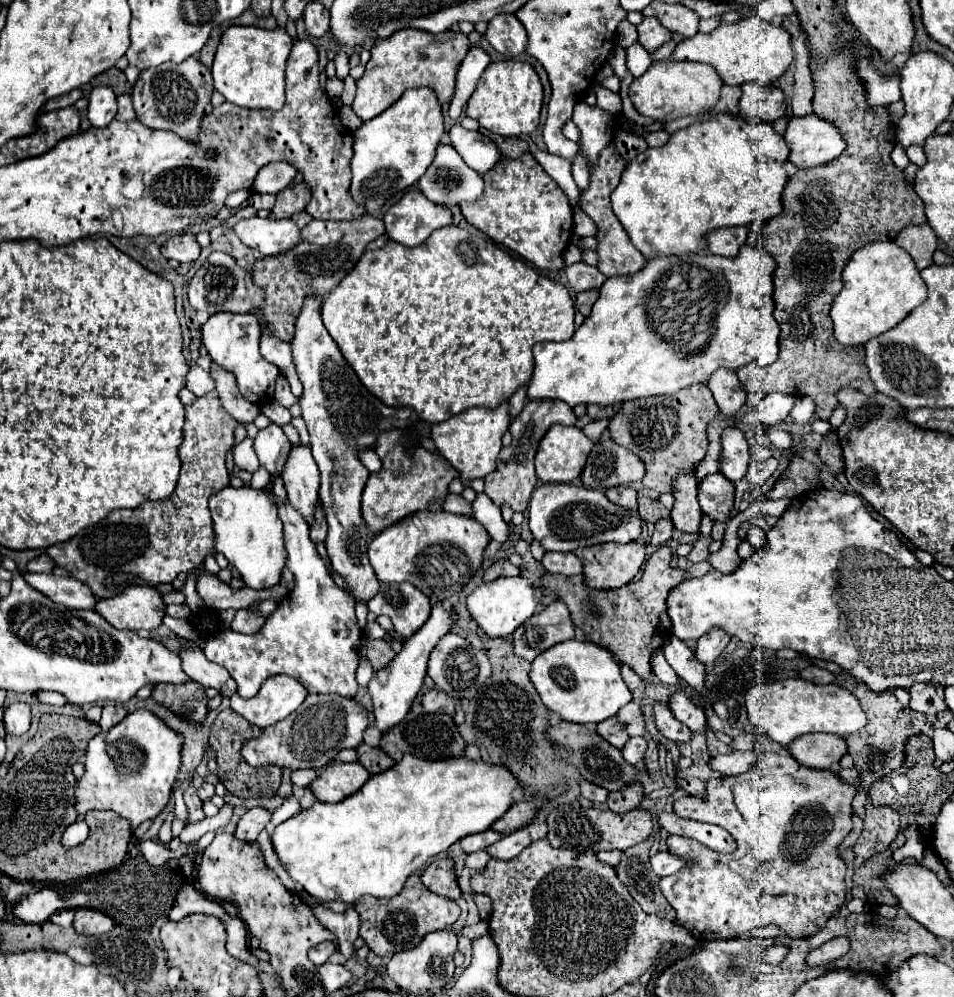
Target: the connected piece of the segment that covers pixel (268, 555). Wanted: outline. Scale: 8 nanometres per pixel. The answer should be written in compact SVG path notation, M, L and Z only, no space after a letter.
M224 487L218 495L210 499L210 511L214 521L214 551L222 553L232 567L236 567L250 589L268 589L280 583L282 569L286 567L286 549L284 549L284 531L278 517L276 503L262 489L232 489Z

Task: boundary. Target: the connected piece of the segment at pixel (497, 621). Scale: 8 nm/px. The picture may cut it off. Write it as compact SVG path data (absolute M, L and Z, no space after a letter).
M502 577L502 579L482 583L480 587L476 587L466 597L466 609L468 609L468 615L478 623L478 627L490 639L496 639L496 637L512 635L516 627L520 627L520 623L532 617L532 613L540 605L540 599L542 599L542 591L528 585L524 577Z

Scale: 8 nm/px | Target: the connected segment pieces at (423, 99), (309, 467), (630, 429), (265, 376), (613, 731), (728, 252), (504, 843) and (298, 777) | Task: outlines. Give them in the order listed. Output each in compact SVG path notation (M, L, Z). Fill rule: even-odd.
M430 87L408 89L392 107L366 121L354 131L354 159L350 193L368 211L380 209L388 199L414 185L434 159L440 137L444 135L444 115L438 95Z
M304 443L292 445L282 469L282 479L284 479L284 487L290 503L312 525L314 521L312 513L318 501L318 489L320 489L320 471L316 467L316 461L308 445Z
M692 385L674 395L624 401L622 409L610 419L608 429L618 445L634 451L644 461L644 487L658 493L672 493L674 477L682 475L682 471L688 473L696 469L704 459L708 449L706 427L718 415L720 409L712 397L712 391L706 385Z
M218 313L212 315L204 327L202 327L202 343L208 349L210 357L224 367L226 371L232 371L238 383L240 393L252 401L254 405L266 405L274 399L274 381L280 375L280 369L274 363L268 363L260 349L260 321L256 315L234 315L234 313Z
M616 717L598 723L598 735L604 737L610 745L614 745L618 749L622 749L626 745L626 741L630 739L626 733L626 727Z
M728 227L728 229L716 229L708 235L708 253L712 255L724 255L724 257L736 257L740 247L746 243L750 233L750 227Z
M524 827L524 829L510 833L510 835L504 835L498 843L494 843L494 847L488 847L486 851L498 859L510 859L510 857L516 857L524 847L528 847L530 841L532 841L530 833Z
M296 769L296 771L292 771L292 783L294 785L308 787L314 779L316 779L316 771L314 769Z

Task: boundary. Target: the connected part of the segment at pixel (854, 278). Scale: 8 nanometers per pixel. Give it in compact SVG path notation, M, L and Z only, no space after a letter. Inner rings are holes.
M876 241L852 255L842 273L844 287L830 307L834 321L834 339L844 347L864 345L866 341L890 331L912 309L926 301L926 283L922 281L912 257L894 241Z

